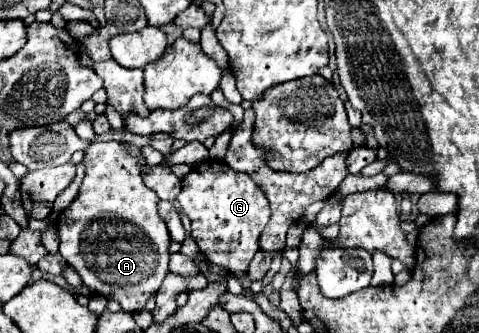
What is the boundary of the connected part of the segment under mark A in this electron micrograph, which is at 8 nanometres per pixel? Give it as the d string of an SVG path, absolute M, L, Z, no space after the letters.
M108 140L108 142L90 142L84 154L86 176L80 186L78 196L58 218L58 234L60 234L60 254L72 266L82 282L96 294L106 296L108 300L116 300L122 310L136 312L144 310L144 304L150 296L156 294L160 282L168 274L168 246L170 234L164 220L158 216L158 202L154 190L150 190L142 180L144 156L128 154L124 142Z

